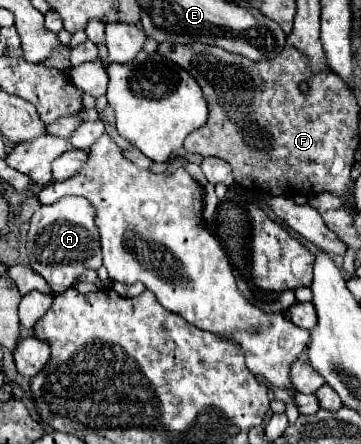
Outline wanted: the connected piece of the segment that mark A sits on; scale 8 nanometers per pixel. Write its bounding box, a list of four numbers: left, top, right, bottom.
[27,196,103,294]

